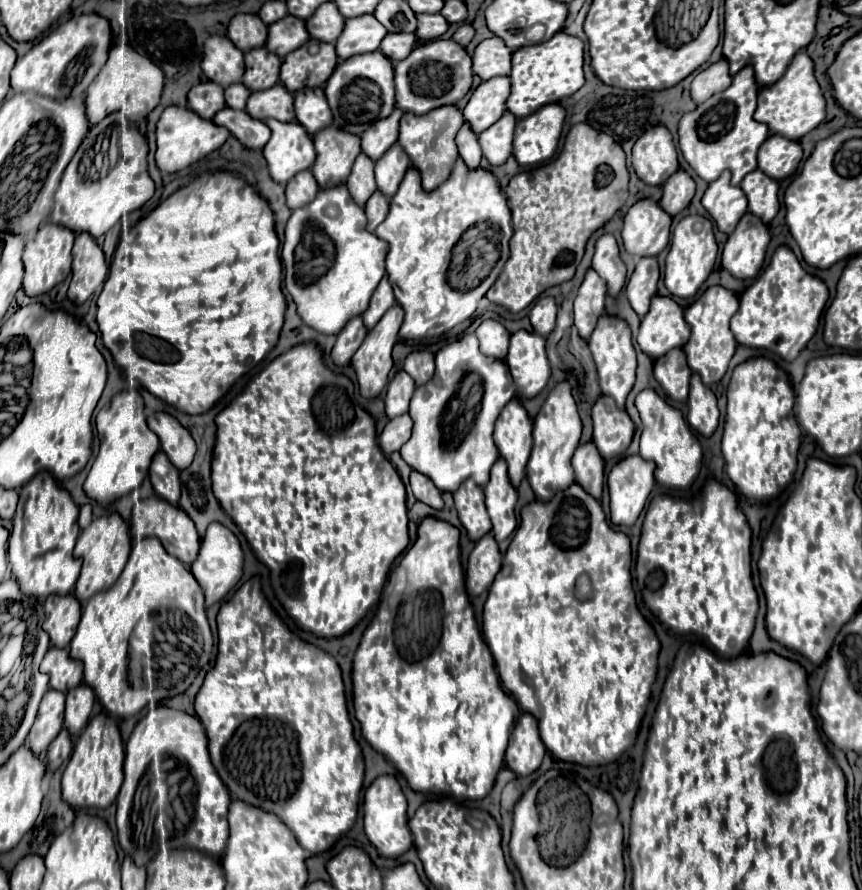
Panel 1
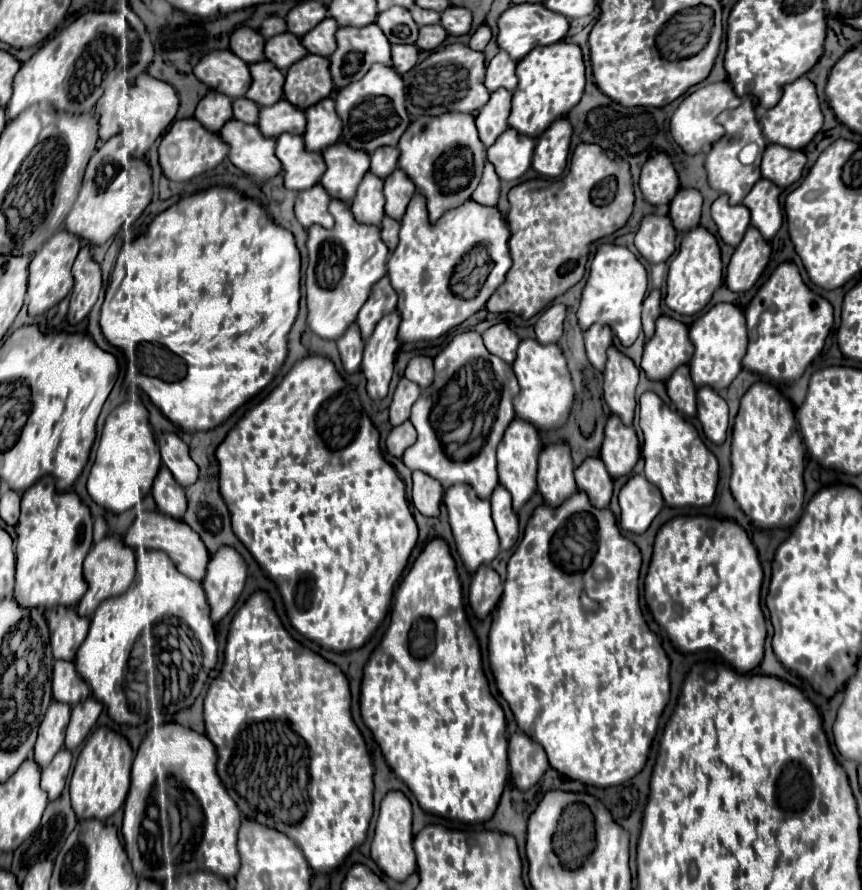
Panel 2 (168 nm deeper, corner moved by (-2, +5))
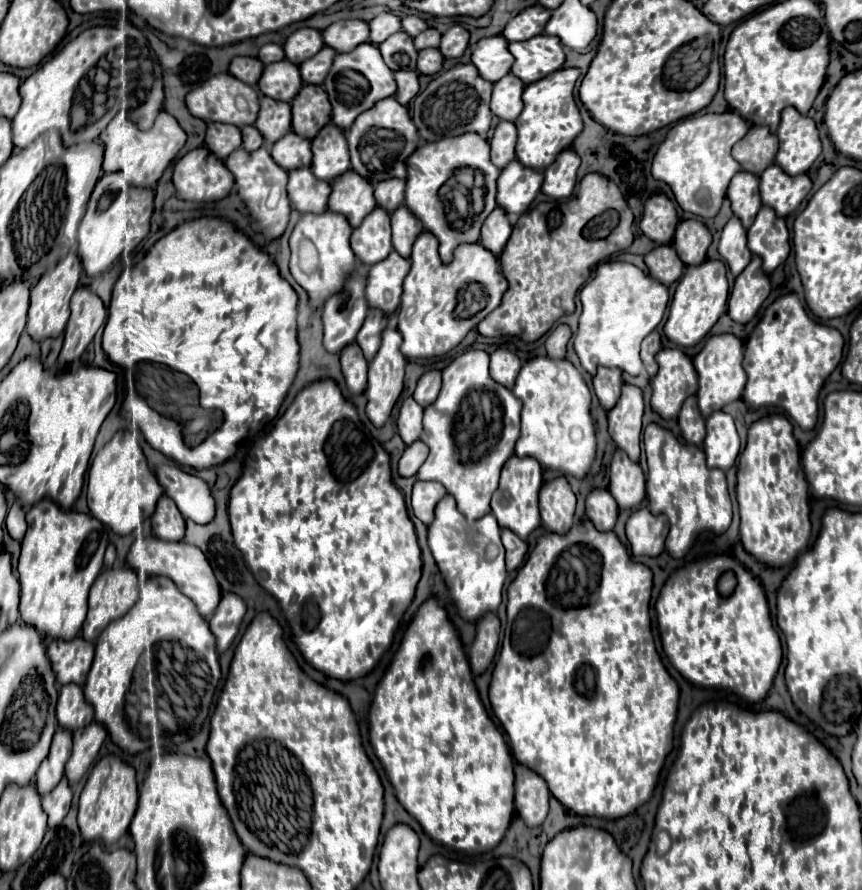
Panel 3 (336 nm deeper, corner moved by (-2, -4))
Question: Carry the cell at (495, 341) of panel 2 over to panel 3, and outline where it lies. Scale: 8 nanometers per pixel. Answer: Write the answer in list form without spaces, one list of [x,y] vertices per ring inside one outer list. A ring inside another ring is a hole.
[[[500,347],[490,353],[490,373],[494,381],[500,381],[502,385],[508,385],[512,389],[518,371],[520,371],[520,359],[506,347]]]

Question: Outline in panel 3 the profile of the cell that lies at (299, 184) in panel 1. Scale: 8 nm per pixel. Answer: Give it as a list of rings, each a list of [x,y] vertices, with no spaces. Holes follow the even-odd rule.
[[[304,213],[290,237],[290,273],[308,291],[312,305],[322,305],[330,293],[338,293],[344,277],[354,271],[356,255],[350,247],[352,227],[340,213]]]

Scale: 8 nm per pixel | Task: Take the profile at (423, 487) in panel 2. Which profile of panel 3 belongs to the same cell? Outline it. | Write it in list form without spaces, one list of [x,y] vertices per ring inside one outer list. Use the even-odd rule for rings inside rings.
[[[416,481],[414,489],[412,489],[412,511],[414,511],[414,515],[422,523],[430,525],[434,519],[434,509],[444,495],[446,495],[446,489],[440,483]]]

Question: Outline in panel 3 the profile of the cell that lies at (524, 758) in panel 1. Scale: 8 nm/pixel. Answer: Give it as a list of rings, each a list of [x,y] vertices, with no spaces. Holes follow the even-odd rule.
[[[516,763],[514,777],[516,813],[526,821],[526,825],[540,825],[548,815],[550,791],[546,781],[522,763]]]

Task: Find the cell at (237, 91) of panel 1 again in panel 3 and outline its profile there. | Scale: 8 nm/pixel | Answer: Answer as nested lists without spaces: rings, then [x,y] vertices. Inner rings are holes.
[[[244,125],[242,127],[242,147],[244,149],[252,151],[252,149],[262,147],[262,143],[264,143],[264,137],[262,137],[262,133],[254,125]]]

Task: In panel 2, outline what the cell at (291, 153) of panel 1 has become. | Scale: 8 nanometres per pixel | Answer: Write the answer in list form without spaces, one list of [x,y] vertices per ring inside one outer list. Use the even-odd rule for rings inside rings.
[[[282,134],[276,140],[276,156],[284,166],[284,186],[288,190],[308,190],[316,186],[326,172],[322,154],[306,152],[302,136]]]

